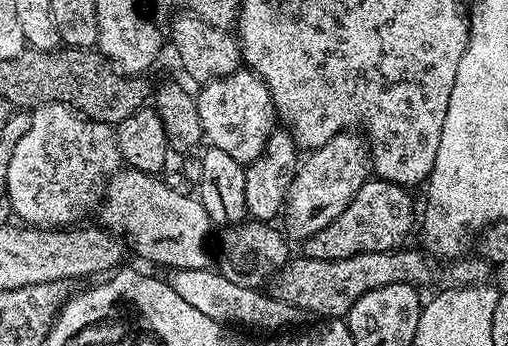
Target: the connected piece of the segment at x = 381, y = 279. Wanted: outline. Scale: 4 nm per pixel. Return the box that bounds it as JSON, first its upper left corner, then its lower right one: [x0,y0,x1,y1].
[267,247,438,318]

